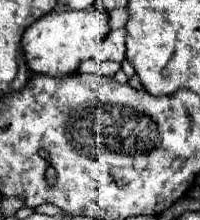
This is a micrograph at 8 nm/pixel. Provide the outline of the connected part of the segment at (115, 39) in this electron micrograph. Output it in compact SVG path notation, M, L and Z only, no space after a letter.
M118 29L118 31L110 31L108 37L104 37L102 41L102 49L96 57L98 63L102 61L116 61L116 63L122 63L126 57L126 47L124 47L124 39L126 39L126 31L124 29Z

